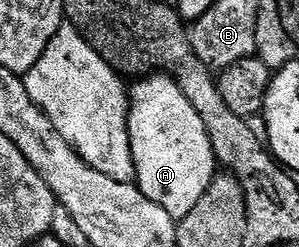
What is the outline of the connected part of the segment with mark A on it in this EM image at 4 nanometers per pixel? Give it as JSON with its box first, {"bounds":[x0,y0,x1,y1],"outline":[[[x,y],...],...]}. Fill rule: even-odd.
{"bounds":[128,74,219,221],"outline":[[[164,74],[142,76],[137,84],[128,89],[129,93],[129,141],[131,142],[131,158],[135,162],[135,183],[139,191],[145,195],[155,206],[163,206],[171,218],[180,221],[195,210],[195,202],[203,198],[207,186],[211,184],[214,176],[218,175],[219,165],[215,154],[211,150],[211,138],[207,138],[207,130],[202,120],[191,106],[187,94],[179,90],[173,77]]]}

